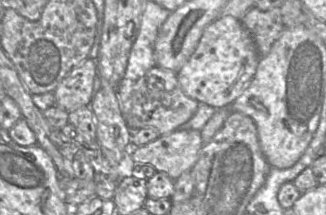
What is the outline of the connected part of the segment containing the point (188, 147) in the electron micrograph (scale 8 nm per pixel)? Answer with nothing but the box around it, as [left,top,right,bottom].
[123,130,203,180]

